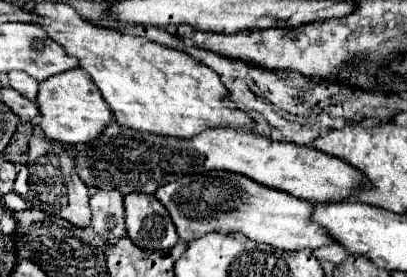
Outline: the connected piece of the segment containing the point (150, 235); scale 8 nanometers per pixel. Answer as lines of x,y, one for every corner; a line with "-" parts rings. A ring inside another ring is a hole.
148,194
124,196
126,234
132,244
142,250
168,250
178,242
174,224
166,216
166,208

